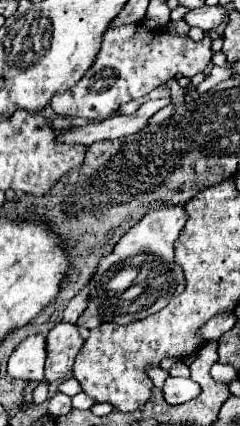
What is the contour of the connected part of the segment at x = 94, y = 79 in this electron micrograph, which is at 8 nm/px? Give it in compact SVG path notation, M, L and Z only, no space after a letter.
M141 22L131 26L109 28L103 36L101 52L85 76L65 94L57 94L51 100L51 108L61 116L79 116L87 120L105 120L117 114L119 106L149 94L153 88L165 84L175 76L189 76L203 72L211 62L213 34L207 32L201 42L191 40L187 34L153 32Z

